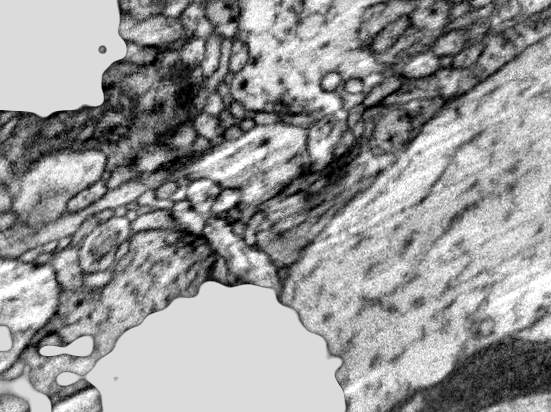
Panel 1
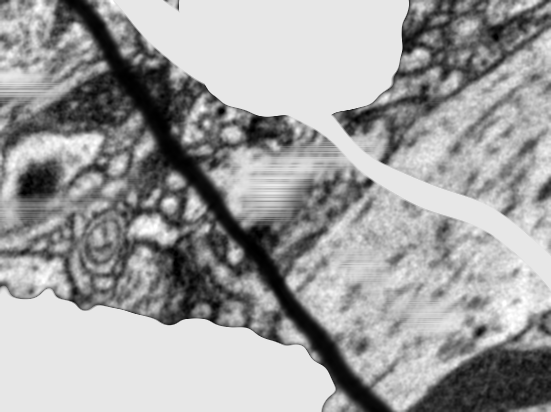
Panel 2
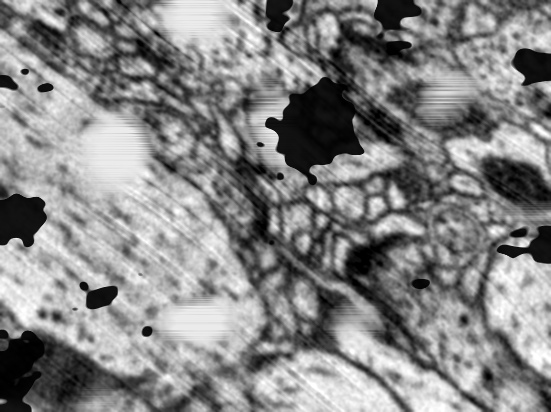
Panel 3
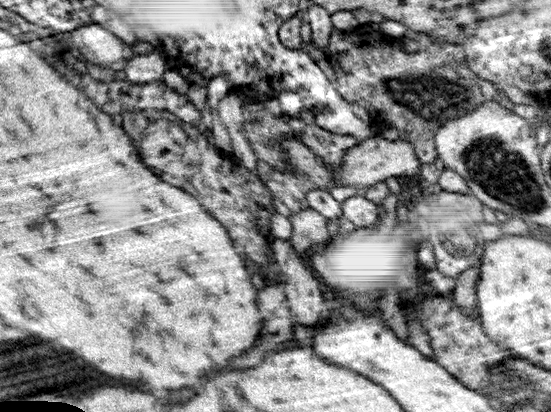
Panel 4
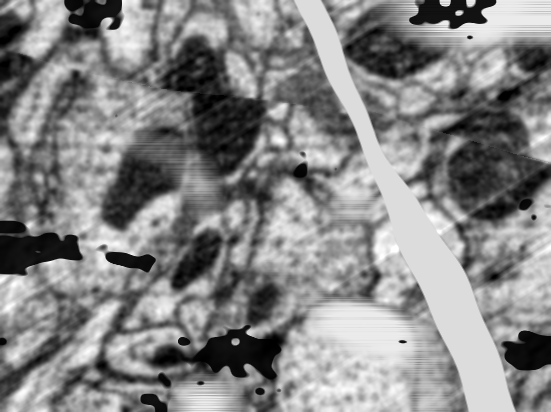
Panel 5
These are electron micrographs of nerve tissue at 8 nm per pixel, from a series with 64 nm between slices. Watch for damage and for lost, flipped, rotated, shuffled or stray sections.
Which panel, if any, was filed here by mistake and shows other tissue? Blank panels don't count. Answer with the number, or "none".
5

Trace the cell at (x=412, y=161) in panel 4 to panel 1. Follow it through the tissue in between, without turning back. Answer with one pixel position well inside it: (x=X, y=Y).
(x=264, y=161)

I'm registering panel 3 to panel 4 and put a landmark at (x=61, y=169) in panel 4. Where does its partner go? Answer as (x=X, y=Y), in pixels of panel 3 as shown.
(x=62, y=147)

